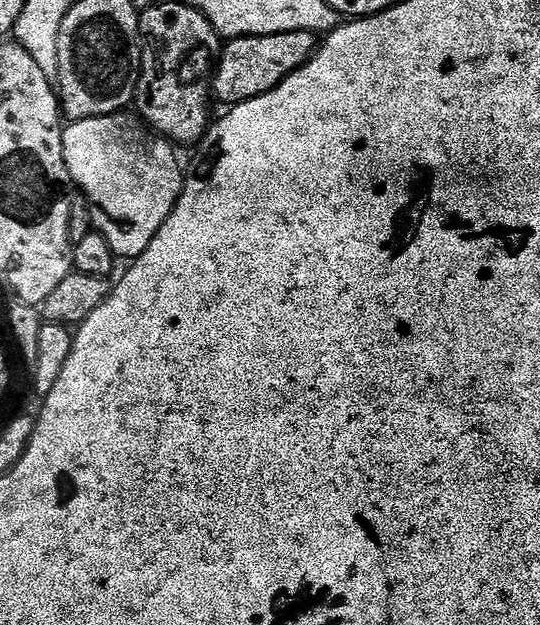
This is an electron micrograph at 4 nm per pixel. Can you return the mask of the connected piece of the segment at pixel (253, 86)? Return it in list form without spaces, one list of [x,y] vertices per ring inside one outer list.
[[[287,31],[275,35],[251,35],[234,37],[222,48],[215,66],[211,93],[214,98],[226,101],[232,107],[252,97],[263,95],[283,79],[287,79],[299,67],[303,67],[317,52],[319,41],[311,31]]]

